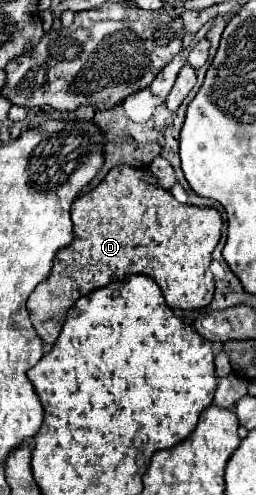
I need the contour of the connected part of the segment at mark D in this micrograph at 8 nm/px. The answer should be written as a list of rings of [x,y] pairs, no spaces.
[[[121,165],[113,167],[95,189],[79,195],[73,201],[71,217],[73,217],[71,245],[67,245],[67,249],[61,249],[59,255],[55,255],[49,277],[43,283],[39,283],[37,289],[27,299],[27,311],[43,343],[47,345],[55,343],[69,307],[81,295],[105,287],[115,277],[125,277],[133,273],[143,273],[153,277],[161,287],[167,305],[173,309],[201,309],[211,303],[215,283],[209,271],[209,263],[211,263],[211,253],[221,239],[221,225],[223,225],[217,209],[183,205],[169,191],[157,187],[155,181],[147,181],[141,169]]]

